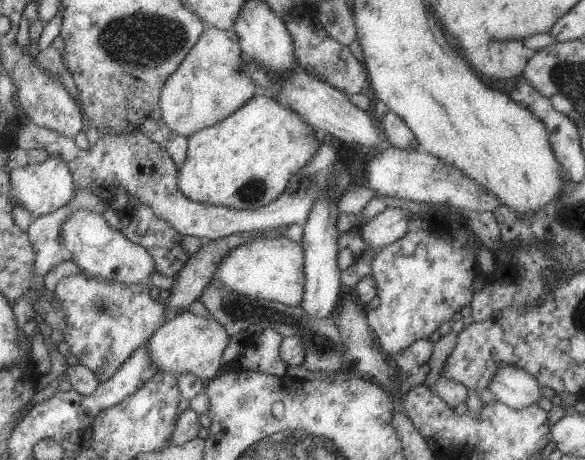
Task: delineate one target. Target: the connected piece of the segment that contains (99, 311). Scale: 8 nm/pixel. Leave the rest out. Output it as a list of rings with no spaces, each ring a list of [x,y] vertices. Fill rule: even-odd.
[[[84,272],[57,281],[53,293],[66,313],[65,327],[62,330],[63,340],[68,345],[68,351],[78,358],[79,364],[88,367],[100,383],[108,380],[131,352],[138,348],[138,345],[146,343],[152,333],[166,320],[164,304],[150,296],[150,289],[151,284],[148,281],[124,284],[97,279],[85,275]]]

